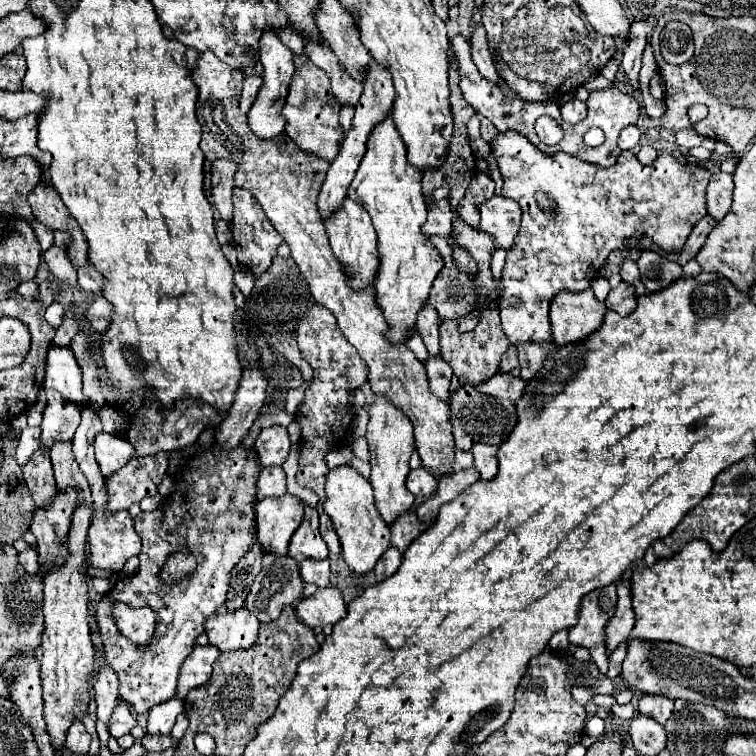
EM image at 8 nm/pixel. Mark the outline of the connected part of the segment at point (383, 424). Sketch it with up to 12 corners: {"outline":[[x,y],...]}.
{"outline":[[383,396],[369,406],[369,482],[391,526],[415,496],[405,488],[411,422]]}

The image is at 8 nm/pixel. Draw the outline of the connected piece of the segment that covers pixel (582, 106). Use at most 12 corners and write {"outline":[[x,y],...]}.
{"outline":[[571,98],[561,106],[565,122],[577,124],[587,116],[587,104]]}

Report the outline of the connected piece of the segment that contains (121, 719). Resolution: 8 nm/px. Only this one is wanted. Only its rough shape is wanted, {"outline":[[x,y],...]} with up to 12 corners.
{"outline":[[119,704],[109,720],[109,734],[119,738],[137,726],[127,704]]}

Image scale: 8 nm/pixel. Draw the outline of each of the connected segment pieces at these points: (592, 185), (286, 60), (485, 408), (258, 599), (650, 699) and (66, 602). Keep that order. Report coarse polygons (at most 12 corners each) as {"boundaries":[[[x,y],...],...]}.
{"boundaries":[[[497,134],[523,210],[503,268],[511,344],[551,340],[625,238],[679,252],[711,172],[661,154],[611,168]],[[275,32],[263,36],[263,86],[247,112],[257,138],[283,134],[295,64]],[[461,386],[451,418],[457,448],[499,446],[517,424],[515,402]],[[289,556],[265,566],[245,600],[261,624],[301,598]],[[641,696],[639,712],[665,724],[673,700],[665,696]],[[73,512],[67,568],[43,576],[43,718],[55,752],[91,700],[85,538]]]}

